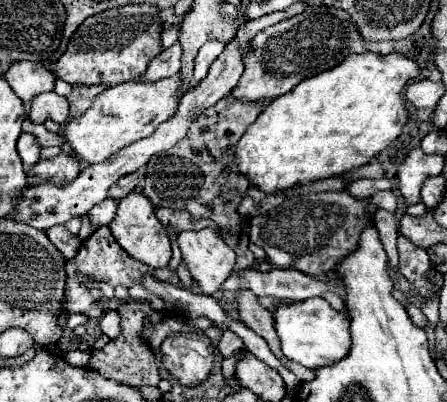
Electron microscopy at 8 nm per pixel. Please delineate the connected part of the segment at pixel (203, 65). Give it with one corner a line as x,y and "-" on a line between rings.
208,41
206,45
202,45
202,49
198,51
198,57
196,57
196,67
194,67
194,83
200,83
204,77
206,77
206,73
208,73
208,69
210,69
210,65
212,65
212,61
220,55
224,51
224,43
222,41

